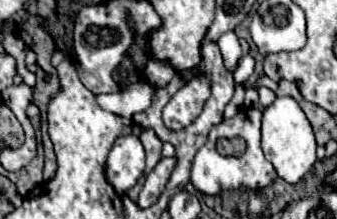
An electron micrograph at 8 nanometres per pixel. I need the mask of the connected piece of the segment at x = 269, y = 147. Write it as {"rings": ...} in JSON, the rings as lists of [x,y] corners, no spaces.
{"rings":[[[277,97],[261,119],[261,147],[265,157],[273,163],[277,175],[287,183],[297,183],[317,161],[315,157],[315,135],[309,119],[293,97]]]}

